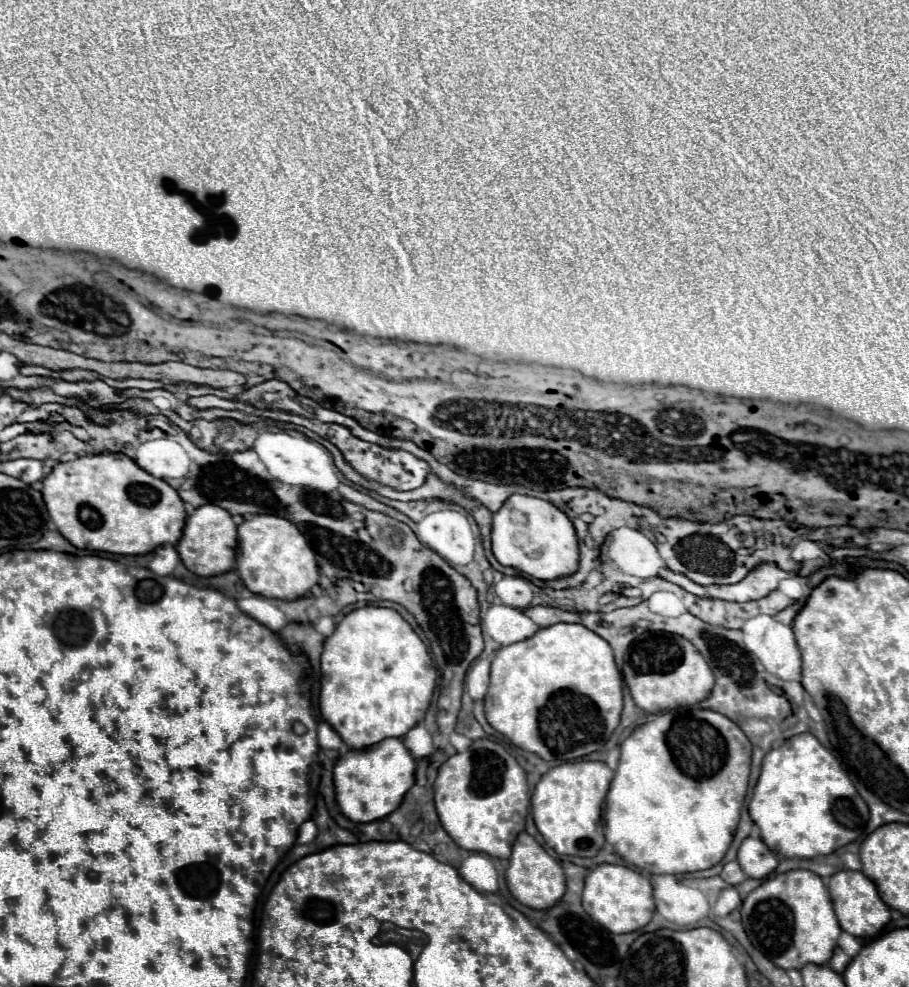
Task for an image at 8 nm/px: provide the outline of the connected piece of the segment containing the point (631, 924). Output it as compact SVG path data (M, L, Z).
M598 864L584 880L582 906L586 914L614 934L626 934L644 928L654 914L652 884L640 872L620 864Z

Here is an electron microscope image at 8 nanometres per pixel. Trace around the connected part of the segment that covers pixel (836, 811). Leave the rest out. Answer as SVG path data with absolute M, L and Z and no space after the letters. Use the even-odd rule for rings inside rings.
M804 732L792 738L778 738L770 744L768 754L762 760L762 772L754 786L754 794L750 800L750 818L758 824L762 832L762 840L768 848L778 856L798 856L798 858L818 858L836 852L838 848L846 846L848 842L856 840L868 822L868 806L862 796L856 792L852 780L848 778L846 770L840 762L826 750L814 734Z

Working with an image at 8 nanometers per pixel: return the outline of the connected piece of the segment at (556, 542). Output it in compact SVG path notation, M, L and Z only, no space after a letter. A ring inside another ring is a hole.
M512 494L494 514L492 552L500 564L512 566L538 580L568 576L578 568L578 538L568 516L554 504L524 494Z

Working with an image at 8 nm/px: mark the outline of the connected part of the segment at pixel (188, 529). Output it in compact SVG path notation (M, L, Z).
M216 504L198 506L184 524L182 538L176 544L176 550L184 562L184 566L198 576L216 576L234 568L234 544L238 540L236 524L224 508Z

